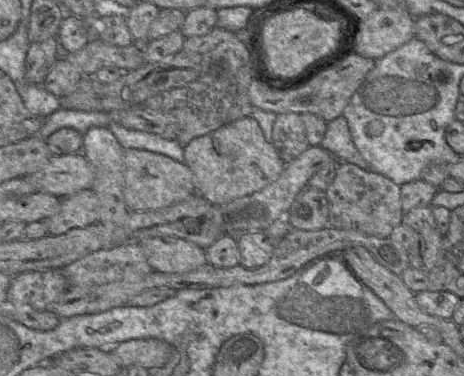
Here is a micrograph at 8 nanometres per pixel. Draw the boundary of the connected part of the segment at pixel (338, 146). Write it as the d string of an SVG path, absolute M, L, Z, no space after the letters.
M342 115L327 122L327 131L320 146L330 152L340 163L352 163L364 170L369 170L368 164L352 140L347 120Z

